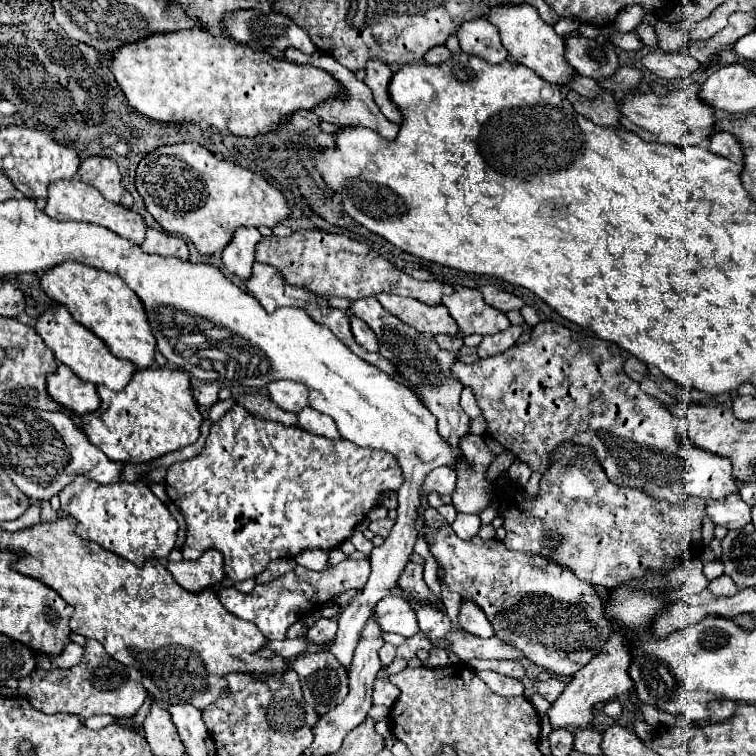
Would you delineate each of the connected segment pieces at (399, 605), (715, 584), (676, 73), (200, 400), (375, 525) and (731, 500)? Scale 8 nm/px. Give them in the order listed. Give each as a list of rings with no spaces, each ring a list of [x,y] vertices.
[[[403,597],[381,599],[375,607],[375,613],[383,631],[399,633],[405,637],[413,637],[419,631],[415,609]]]
[[[721,575],[721,577],[713,579],[707,589],[709,589],[711,593],[715,593],[715,595],[735,595],[735,589],[737,589],[737,587],[735,587],[735,581],[733,581],[731,577]]]
[[[651,51],[641,59],[643,67],[659,79],[679,79],[693,73],[699,63],[689,53],[665,53]]]
[[[199,383],[193,389],[193,397],[195,397],[197,405],[207,405],[207,407],[217,403],[217,393],[219,393],[219,385],[215,385],[215,383]]]
[[[377,519],[377,521],[371,521],[369,523],[369,529],[375,533],[375,535],[381,535],[381,537],[387,537],[391,533],[391,527],[393,527],[393,519]]]
[[[731,493],[725,499],[707,503],[705,517],[709,517],[715,525],[721,525],[725,529],[739,529],[751,523],[751,507],[743,503],[743,499],[737,493]]]

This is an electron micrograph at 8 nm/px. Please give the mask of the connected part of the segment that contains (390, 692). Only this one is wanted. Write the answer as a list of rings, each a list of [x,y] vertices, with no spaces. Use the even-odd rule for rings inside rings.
[[[377,677],[373,683],[373,705],[387,705],[391,707],[395,703],[395,699],[399,697],[399,689],[395,685],[391,685],[387,679]]]

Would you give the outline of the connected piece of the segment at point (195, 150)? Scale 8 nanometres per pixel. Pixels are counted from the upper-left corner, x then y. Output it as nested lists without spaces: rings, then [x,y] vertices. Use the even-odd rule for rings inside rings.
[[[177,143],[177,145],[163,145],[153,149],[139,161],[135,183],[153,219],[167,233],[191,239],[201,255],[221,253],[223,247],[231,241],[233,231],[237,227],[243,225],[273,227],[289,217],[289,205],[277,187],[267,183],[259,173],[253,173],[235,163],[213,157],[213,153],[199,143]]]

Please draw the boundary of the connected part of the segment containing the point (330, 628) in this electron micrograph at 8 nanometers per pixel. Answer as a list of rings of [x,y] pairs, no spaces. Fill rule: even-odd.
[[[319,619],[309,631],[307,631],[307,643],[309,645],[325,645],[331,643],[331,639],[337,633],[337,619]]]

